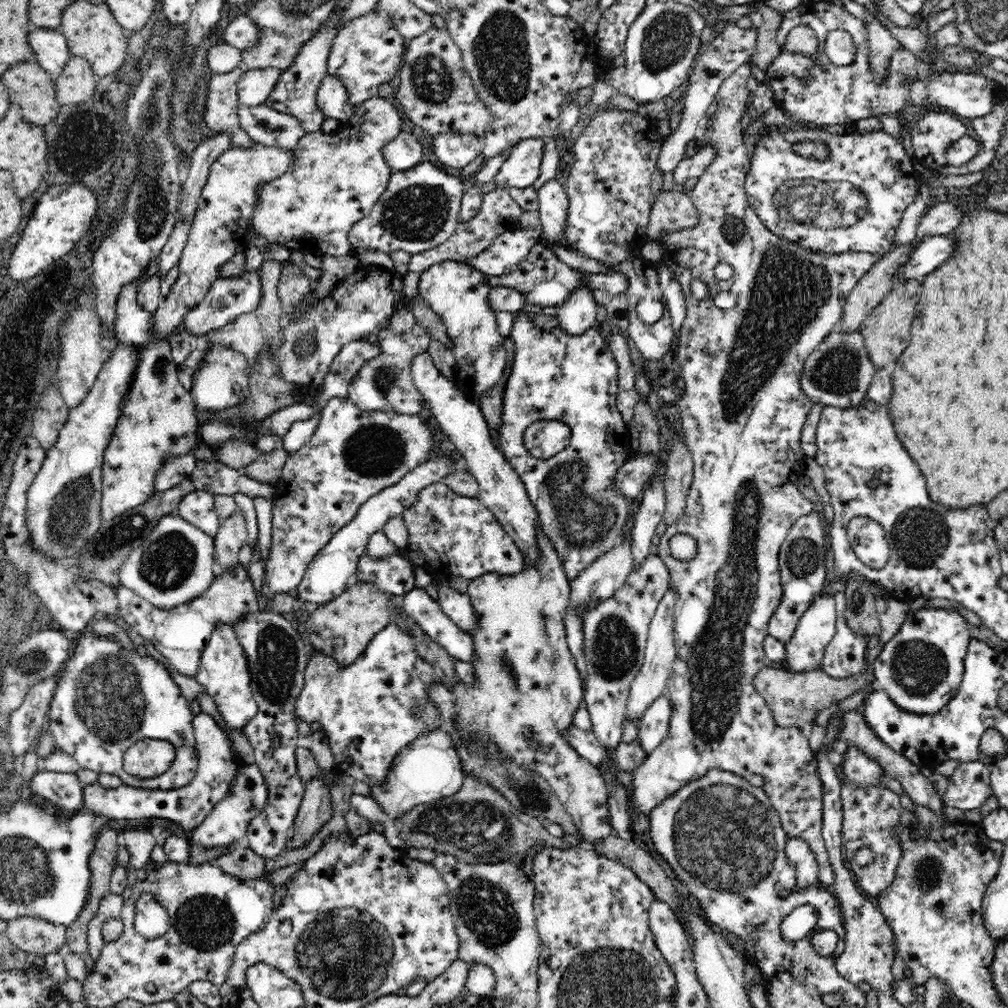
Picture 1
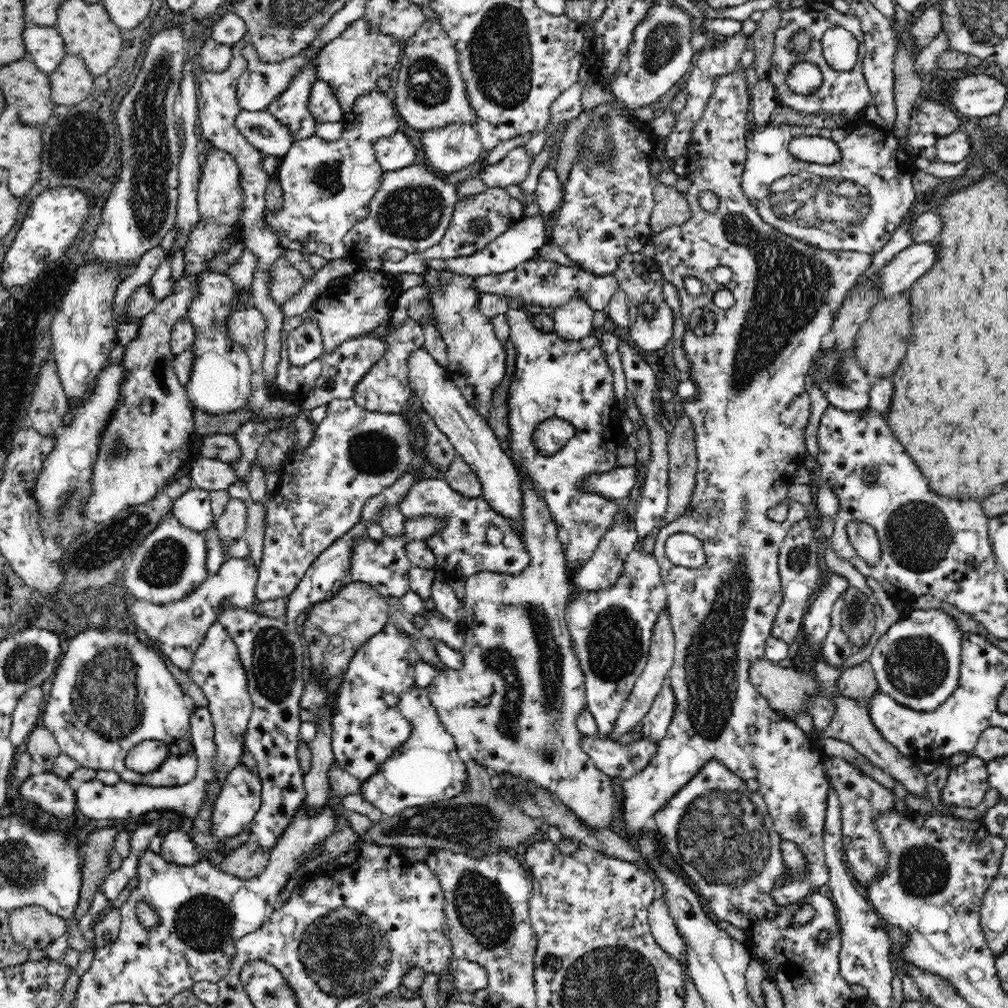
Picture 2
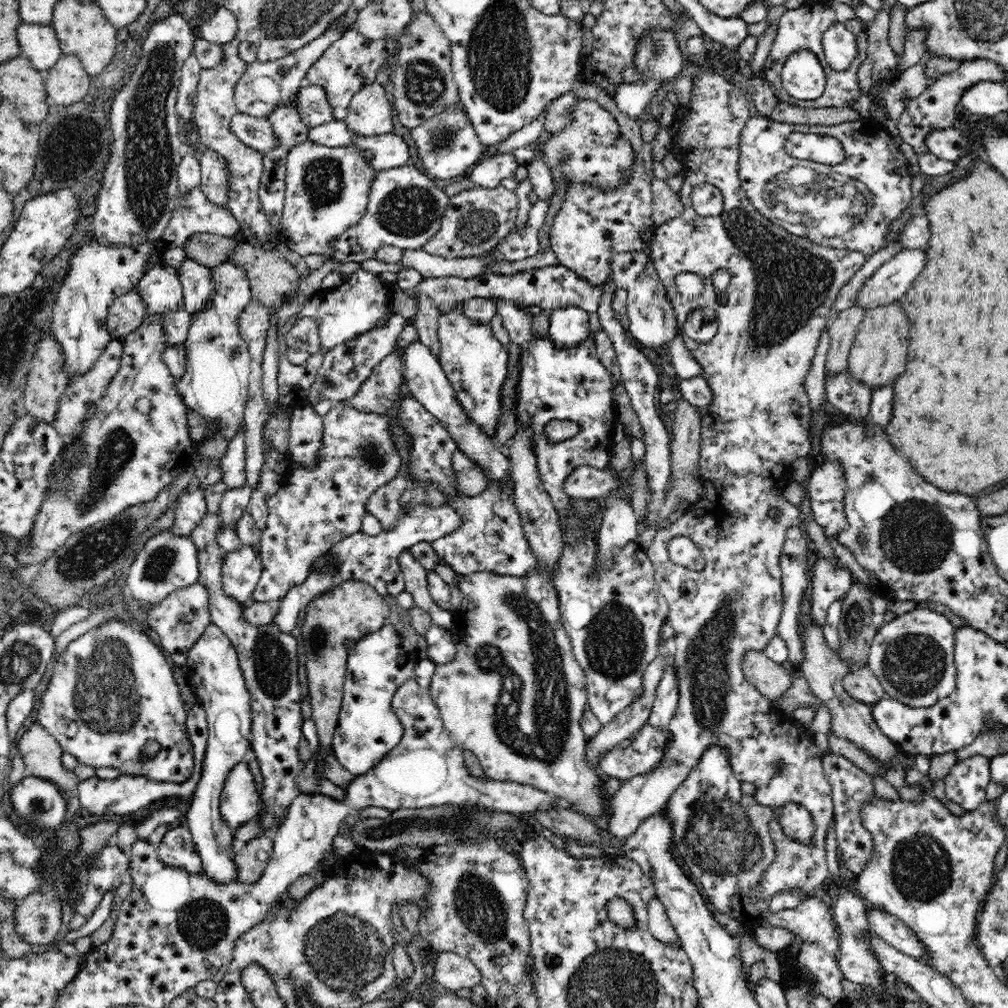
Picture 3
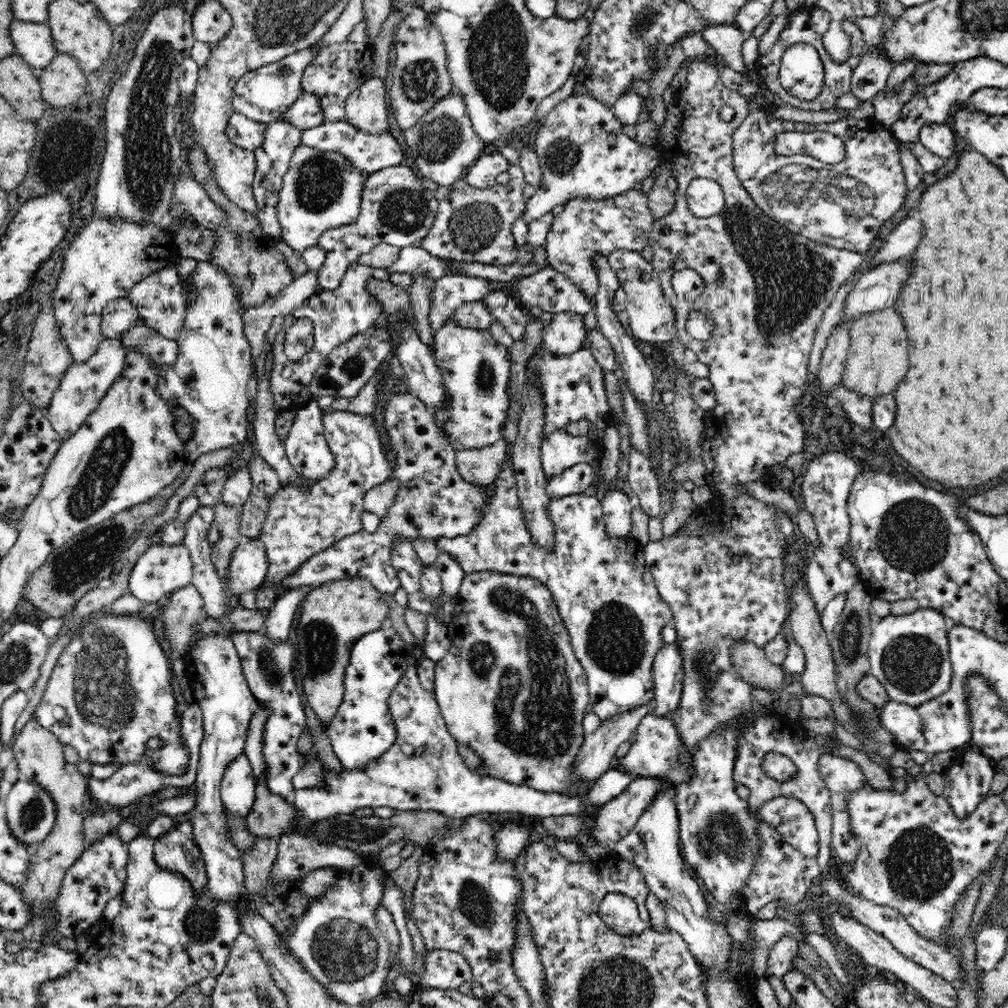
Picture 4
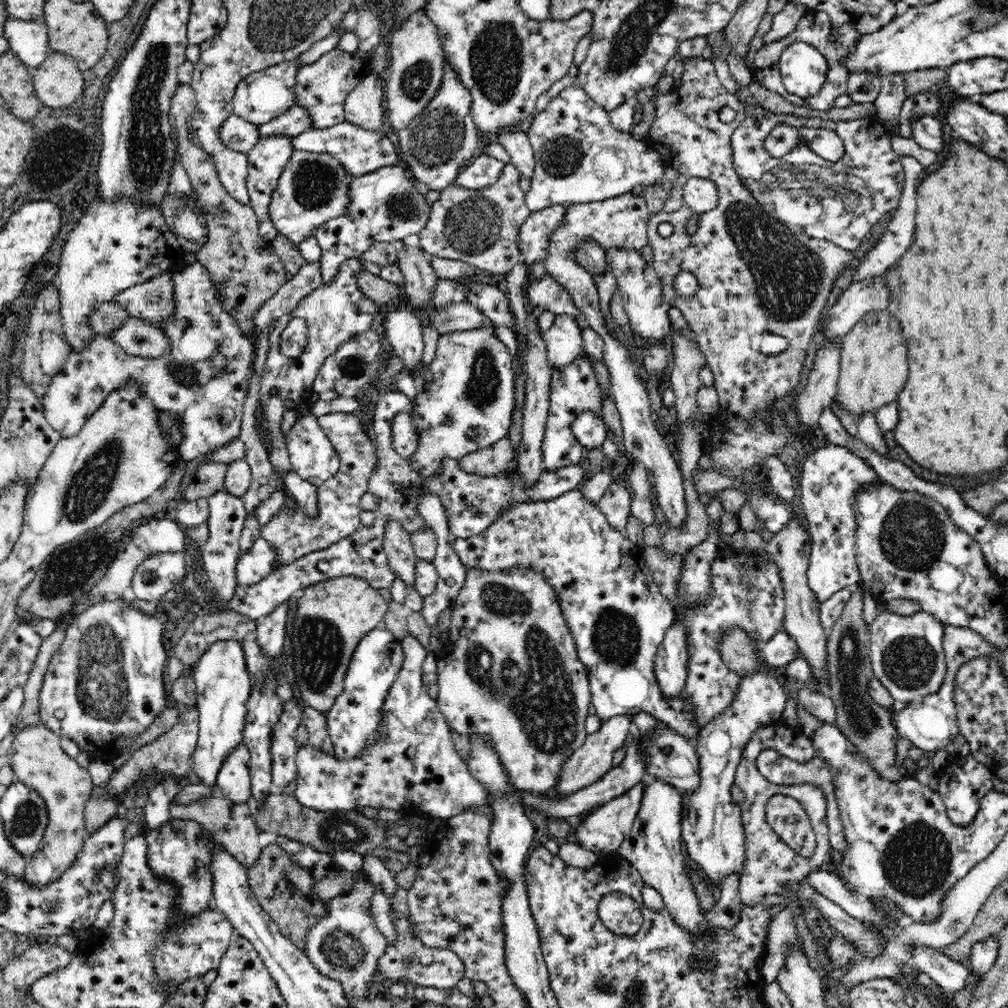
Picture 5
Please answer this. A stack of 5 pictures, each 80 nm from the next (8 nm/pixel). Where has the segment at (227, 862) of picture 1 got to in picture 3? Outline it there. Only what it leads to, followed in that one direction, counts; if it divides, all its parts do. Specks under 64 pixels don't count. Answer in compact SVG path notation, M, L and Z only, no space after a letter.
M256 837L248 841L244 848L236 853L236 864L239 864L239 881L248 884L259 881L272 854L272 837Z

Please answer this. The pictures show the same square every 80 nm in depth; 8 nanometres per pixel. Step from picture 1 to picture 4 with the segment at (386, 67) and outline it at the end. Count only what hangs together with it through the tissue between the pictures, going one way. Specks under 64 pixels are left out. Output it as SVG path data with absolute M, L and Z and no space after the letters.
M343 41L332 43L321 49L312 64L302 74L302 90L318 95L318 103L322 109L324 122L340 122L345 120L345 104L348 96L361 84L372 77L374 60L373 43Z

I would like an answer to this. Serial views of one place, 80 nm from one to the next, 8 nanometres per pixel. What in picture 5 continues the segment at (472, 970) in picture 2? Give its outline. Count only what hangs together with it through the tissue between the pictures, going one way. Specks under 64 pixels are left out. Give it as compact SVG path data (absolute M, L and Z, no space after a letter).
M392 909L391 919L397 931L397 941L392 946L388 945L386 953L378 960L378 973L381 973L385 979L391 979L392 982L402 981L408 985L412 984L440 989L457 988L458 982L462 980L465 974L465 967L462 965L461 959L452 953L450 949L428 949L421 946L419 937L416 935L414 938L412 937L412 933L410 933L410 921L400 911Z

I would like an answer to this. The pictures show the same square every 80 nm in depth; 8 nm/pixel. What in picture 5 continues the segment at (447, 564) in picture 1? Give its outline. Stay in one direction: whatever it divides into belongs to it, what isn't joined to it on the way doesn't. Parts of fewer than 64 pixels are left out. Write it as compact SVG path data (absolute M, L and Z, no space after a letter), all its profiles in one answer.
M580 490L549 501L514 501L486 531L468 538L457 538L453 547L467 570L475 567L495 571L504 570L513 563L532 563L546 574L550 583L554 583L555 590L563 598L563 610L574 635L580 662L588 673L592 706L602 721L644 711L690 741L694 742L699 736L696 709L686 691L680 695L666 695L655 677L655 656L664 634L675 622L675 610L655 583L653 572L644 560L643 548L626 539L624 533L607 521L600 504L588 501Z

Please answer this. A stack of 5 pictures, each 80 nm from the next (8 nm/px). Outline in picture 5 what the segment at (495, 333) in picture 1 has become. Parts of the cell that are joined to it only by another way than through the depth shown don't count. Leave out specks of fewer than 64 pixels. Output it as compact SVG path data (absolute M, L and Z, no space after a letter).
M491 323L472 330L455 330L441 334L437 342L436 355L429 366L430 376L424 380L422 390L412 396L413 427L417 434L416 452L408 462L422 481L431 481L442 474L444 460L462 460L467 454L488 448L491 444L508 436L516 395L516 374L512 368L514 358L506 346L496 338Z

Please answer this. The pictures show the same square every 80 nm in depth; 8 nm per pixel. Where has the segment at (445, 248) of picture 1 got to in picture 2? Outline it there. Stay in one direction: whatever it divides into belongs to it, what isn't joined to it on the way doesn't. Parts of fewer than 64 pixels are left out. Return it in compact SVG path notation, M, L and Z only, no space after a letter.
M488 187L485 191L457 199L454 204L452 218L448 224L448 230L444 232L440 242L430 246L419 253L407 253L402 262L392 262L384 255L380 256L381 271L392 276L398 276L403 272L408 274L423 274L426 270L426 260L432 258L452 258L457 256L472 256L475 252L486 248L496 237L511 229L519 223L523 215L524 207L520 200L516 200L506 189L500 187Z

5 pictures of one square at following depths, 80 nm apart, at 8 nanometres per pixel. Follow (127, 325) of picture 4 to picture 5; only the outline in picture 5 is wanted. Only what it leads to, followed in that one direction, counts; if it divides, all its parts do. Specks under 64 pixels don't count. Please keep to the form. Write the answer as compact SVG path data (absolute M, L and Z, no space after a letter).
M108 300L98 304L94 308L94 312L88 317L90 317L88 323L90 323L90 327L92 327L92 331L95 332L96 336L105 336L110 339L110 334L114 330L118 330L131 316L120 303Z

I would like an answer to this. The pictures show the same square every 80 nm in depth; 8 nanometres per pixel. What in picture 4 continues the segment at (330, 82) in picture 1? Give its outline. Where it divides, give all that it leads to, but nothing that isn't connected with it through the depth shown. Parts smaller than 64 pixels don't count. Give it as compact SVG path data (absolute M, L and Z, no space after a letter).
M303 90L293 105L282 115L282 119L300 130L308 130L324 124L318 95Z

